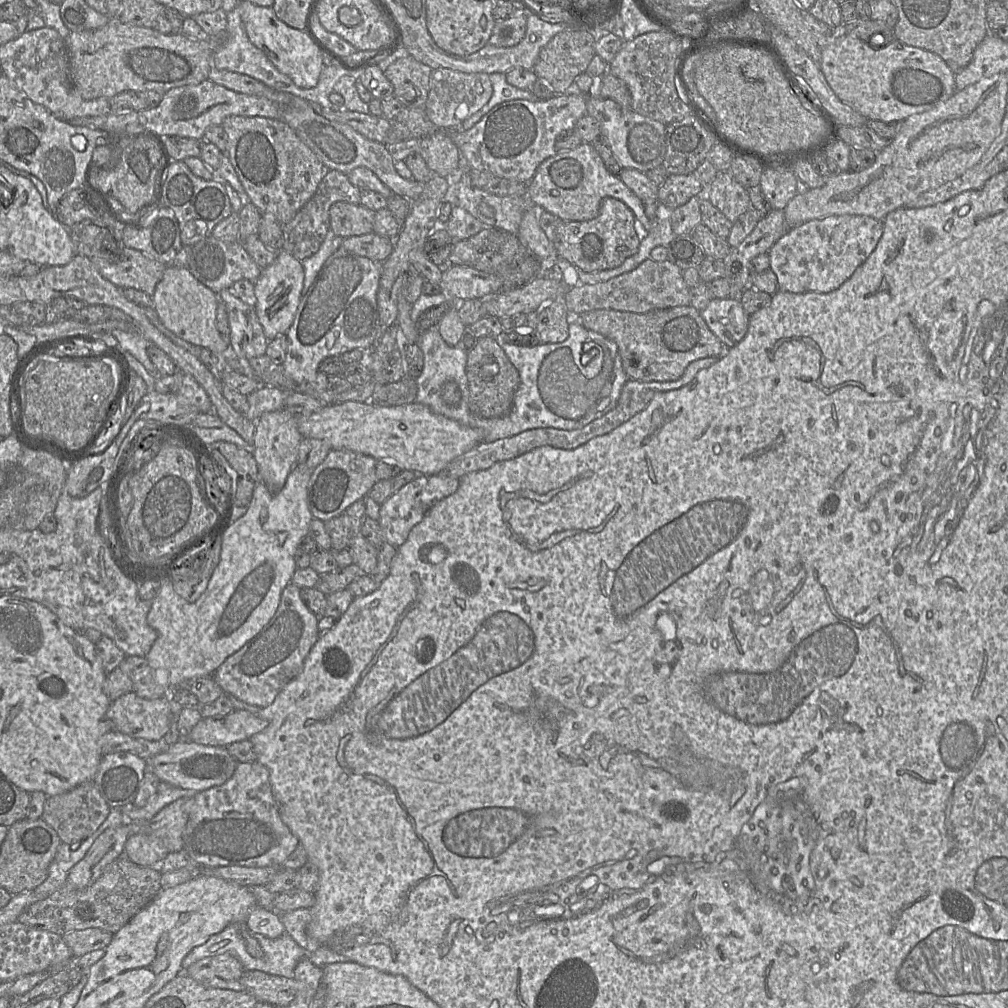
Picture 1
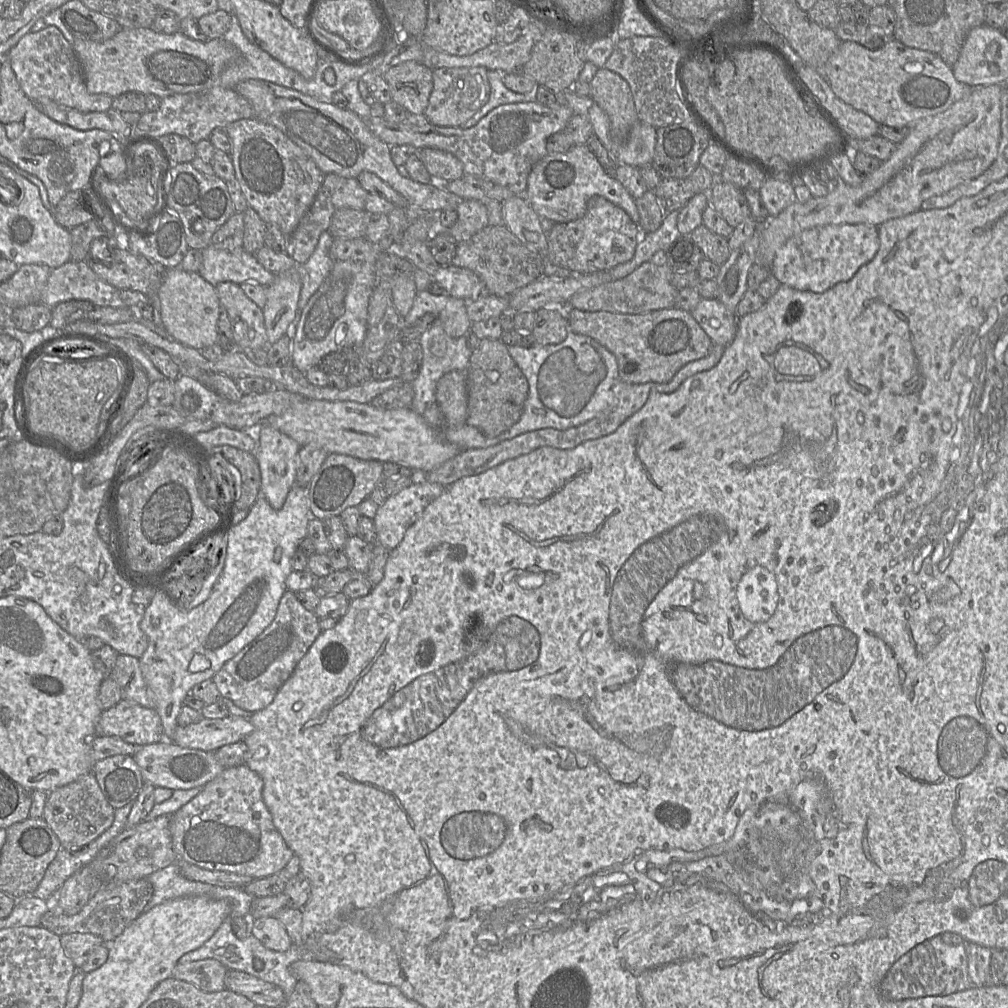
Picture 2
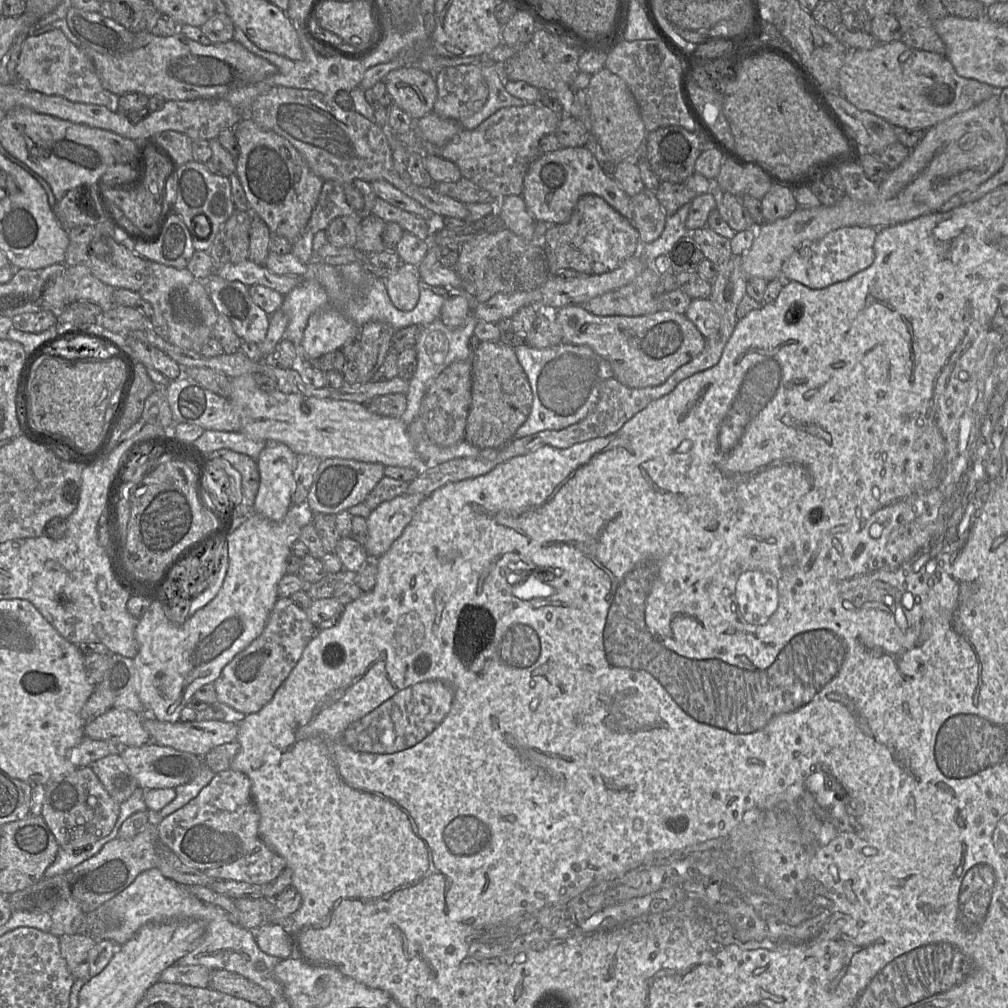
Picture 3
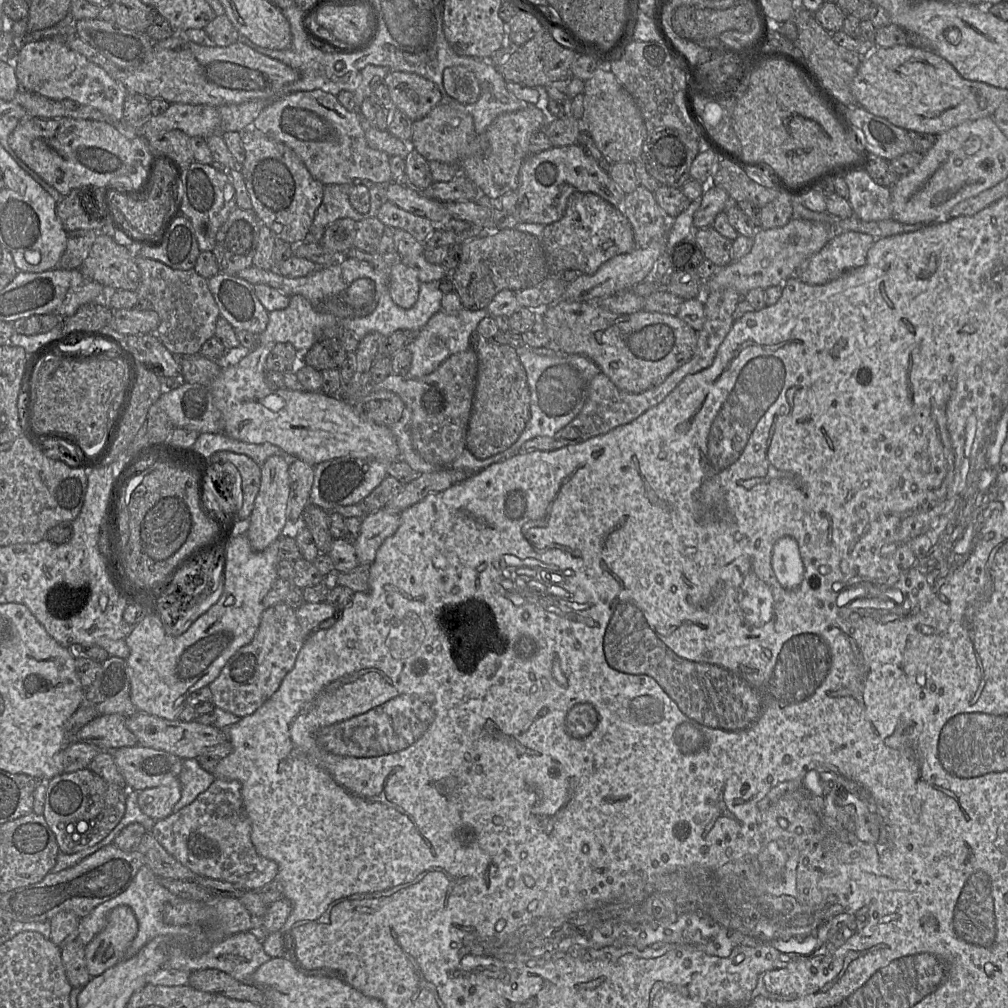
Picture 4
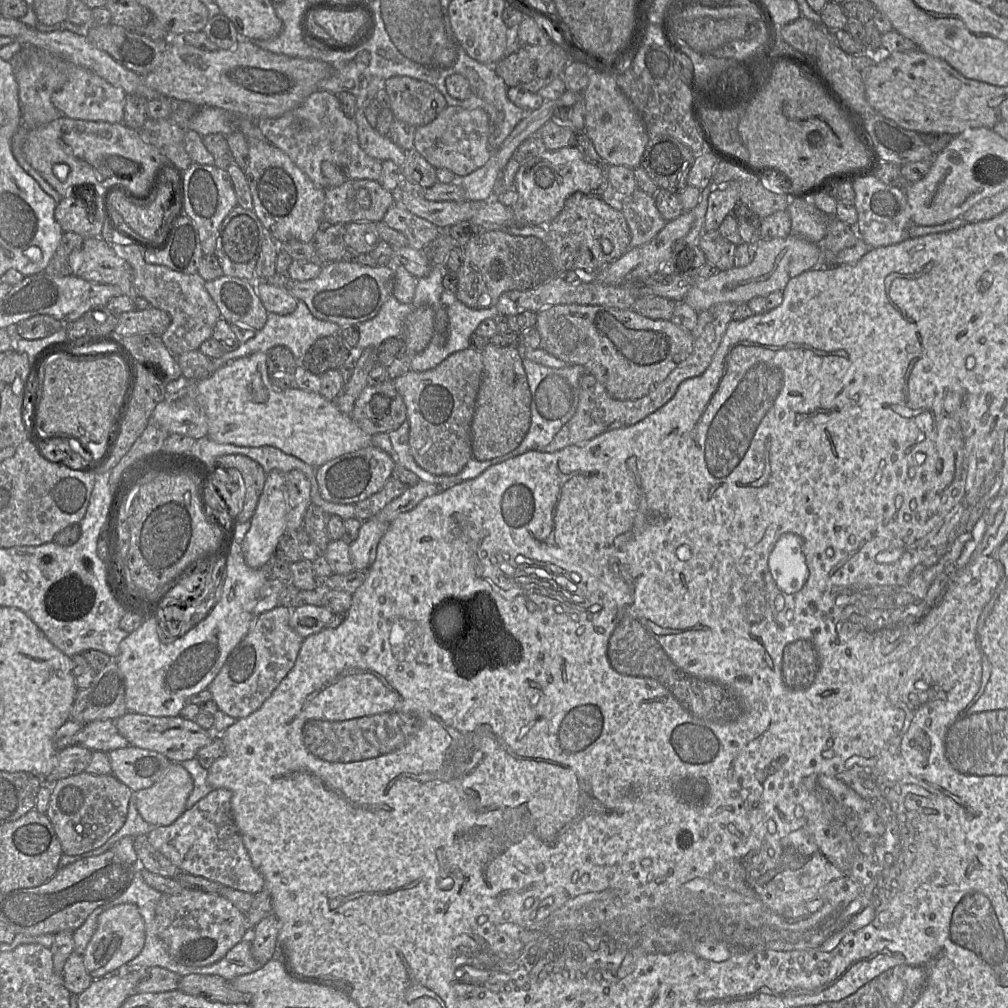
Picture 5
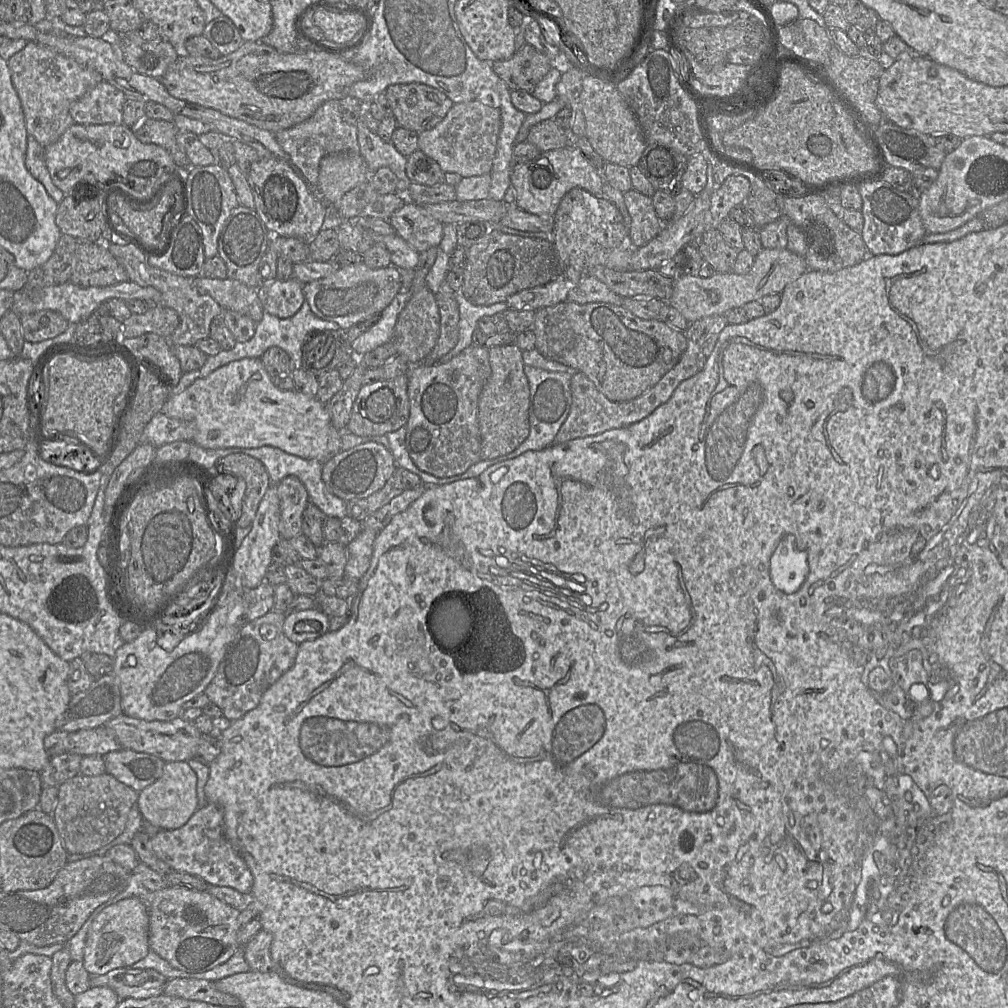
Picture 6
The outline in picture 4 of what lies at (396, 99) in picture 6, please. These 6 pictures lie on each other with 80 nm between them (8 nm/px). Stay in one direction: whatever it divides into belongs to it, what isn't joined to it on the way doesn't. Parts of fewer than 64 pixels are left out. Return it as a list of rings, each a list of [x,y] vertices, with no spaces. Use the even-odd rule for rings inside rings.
[[[390,72],[384,79],[393,102],[394,109],[406,114],[413,122],[423,119],[441,103],[441,92],[430,80],[410,72]]]

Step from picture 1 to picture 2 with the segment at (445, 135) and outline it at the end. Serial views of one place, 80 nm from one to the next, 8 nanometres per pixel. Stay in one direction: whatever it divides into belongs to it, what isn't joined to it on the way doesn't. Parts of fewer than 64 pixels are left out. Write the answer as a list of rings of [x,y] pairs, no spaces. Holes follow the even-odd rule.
[[[422,148],[418,150],[418,157],[437,183],[448,183],[465,174],[462,162],[449,152]]]

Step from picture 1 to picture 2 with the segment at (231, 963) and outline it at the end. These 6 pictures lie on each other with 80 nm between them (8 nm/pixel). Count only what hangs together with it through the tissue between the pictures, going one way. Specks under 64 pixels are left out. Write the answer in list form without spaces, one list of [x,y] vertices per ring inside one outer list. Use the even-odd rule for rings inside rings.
[[[208,958],[177,964],[172,977],[192,983],[204,992],[219,992],[226,990],[225,975],[228,968],[220,961]]]

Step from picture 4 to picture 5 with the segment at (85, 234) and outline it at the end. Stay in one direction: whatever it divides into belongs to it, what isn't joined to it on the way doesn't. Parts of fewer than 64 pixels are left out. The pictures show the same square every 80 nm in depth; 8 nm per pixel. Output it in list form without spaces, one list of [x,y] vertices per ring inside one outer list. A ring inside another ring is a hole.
[[[64,232],[54,256],[43,272],[58,277],[77,275],[82,264],[84,240],[77,233]]]

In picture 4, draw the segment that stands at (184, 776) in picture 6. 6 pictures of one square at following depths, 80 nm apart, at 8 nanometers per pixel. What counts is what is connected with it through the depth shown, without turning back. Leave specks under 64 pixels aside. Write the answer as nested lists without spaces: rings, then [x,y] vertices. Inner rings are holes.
[[[176,778],[168,784],[139,791],[138,804],[147,816],[158,821],[174,812],[174,806],[180,797],[181,785]]]

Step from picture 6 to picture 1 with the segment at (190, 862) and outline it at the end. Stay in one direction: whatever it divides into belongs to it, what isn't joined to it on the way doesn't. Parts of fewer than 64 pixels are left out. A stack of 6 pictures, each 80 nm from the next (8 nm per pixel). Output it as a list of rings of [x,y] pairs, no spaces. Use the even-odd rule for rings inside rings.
[[[257,761],[238,763],[234,774],[224,784],[199,791],[195,796],[188,799],[188,821],[183,832],[183,850],[187,852],[191,864],[200,867],[225,867],[225,866],[246,866],[246,867],[278,867],[283,868],[284,861],[295,850],[299,840],[282,821],[277,802],[274,798],[270,783],[269,770]]]

